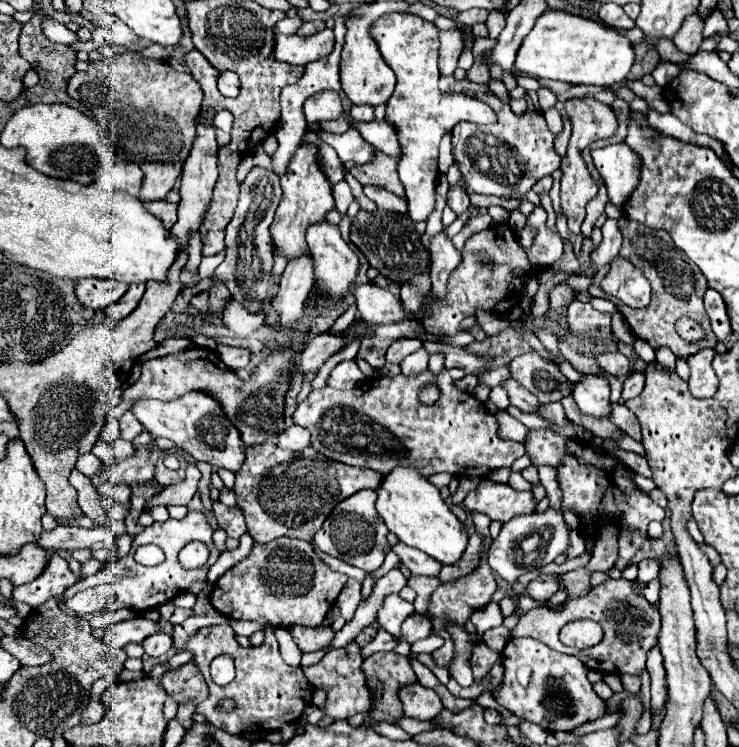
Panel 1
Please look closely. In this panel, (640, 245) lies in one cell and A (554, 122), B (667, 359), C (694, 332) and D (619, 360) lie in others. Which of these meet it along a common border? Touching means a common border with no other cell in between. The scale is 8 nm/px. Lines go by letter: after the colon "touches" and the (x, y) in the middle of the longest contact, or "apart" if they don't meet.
A: apart
B: touches (669, 347)
C: touches (690, 320)
D: apart

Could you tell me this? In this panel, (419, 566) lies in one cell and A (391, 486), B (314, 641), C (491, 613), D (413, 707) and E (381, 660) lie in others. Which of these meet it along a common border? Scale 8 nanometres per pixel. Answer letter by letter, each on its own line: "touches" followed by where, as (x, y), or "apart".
A: touches (422, 551)
B: apart
C: apart
D: apart
E: apart

